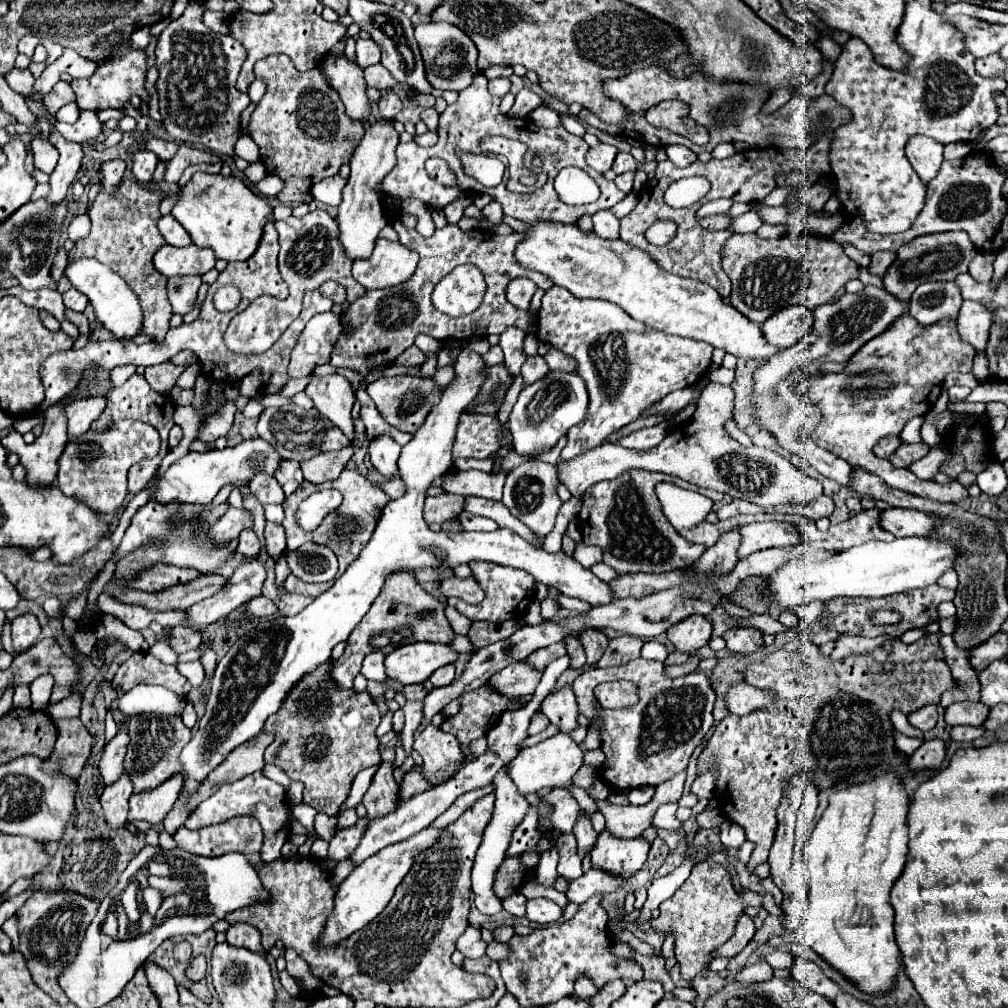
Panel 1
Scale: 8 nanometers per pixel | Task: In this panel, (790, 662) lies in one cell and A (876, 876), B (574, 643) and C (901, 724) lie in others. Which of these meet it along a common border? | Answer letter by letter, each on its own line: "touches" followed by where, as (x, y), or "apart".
A: touches (879, 773)
B: apart
C: touches (890, 717)

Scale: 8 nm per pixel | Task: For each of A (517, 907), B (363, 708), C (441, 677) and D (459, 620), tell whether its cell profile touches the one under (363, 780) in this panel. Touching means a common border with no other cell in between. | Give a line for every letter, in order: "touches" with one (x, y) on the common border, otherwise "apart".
A: apart
B: touches (352, 782)
C: apart
D: apart

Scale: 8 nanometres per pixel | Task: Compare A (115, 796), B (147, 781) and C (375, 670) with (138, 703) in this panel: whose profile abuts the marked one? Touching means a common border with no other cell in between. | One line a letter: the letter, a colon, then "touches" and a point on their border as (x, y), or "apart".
A: apart
B: touches (146, 713)
C: apart

